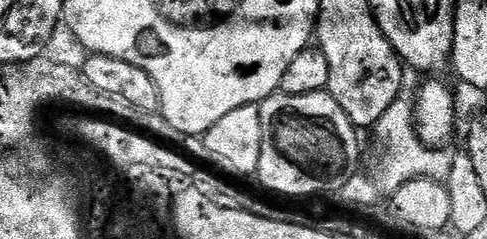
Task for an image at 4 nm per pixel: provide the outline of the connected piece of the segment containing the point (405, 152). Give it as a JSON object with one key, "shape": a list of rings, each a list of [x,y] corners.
{"shape":[[[413,70],[403,71],[402,89],[396,98],[396,102],[392,102],[392,106],[388,106],[388,110],[384,110],[384,114],[379,118],[377,124],[372,129],[374,140],[378,143],[378,169],[375,170],[374,176],[365,176],[359,174],[353,176],[348,183],[343,186],[341,195],[346,196],[346,200],[350,204],[378,204],[382,199],[393,197],[396,190],[400,190],[400,186],[404,186],[413,180],[440,180],[449,181],[450,171],[454,168],[454,160],[446,153],[445,147],[433,148],[424,142],[420,142],[420,138],[414,129],[414,102],[420,87],[419,73]]]}

